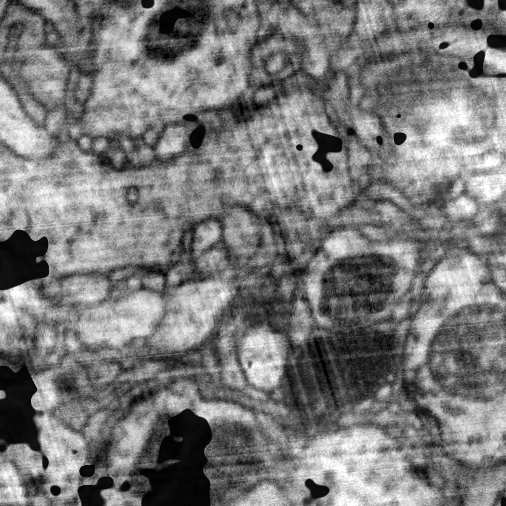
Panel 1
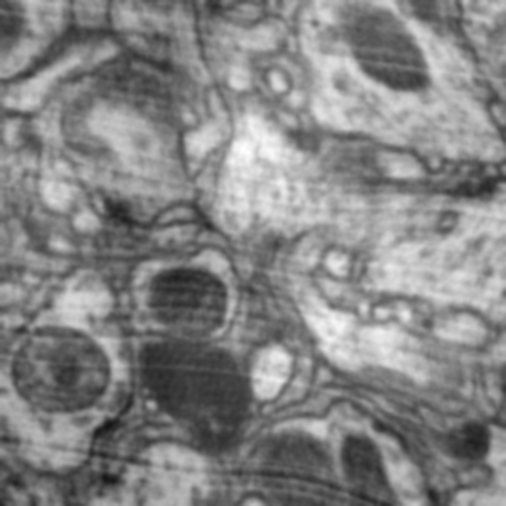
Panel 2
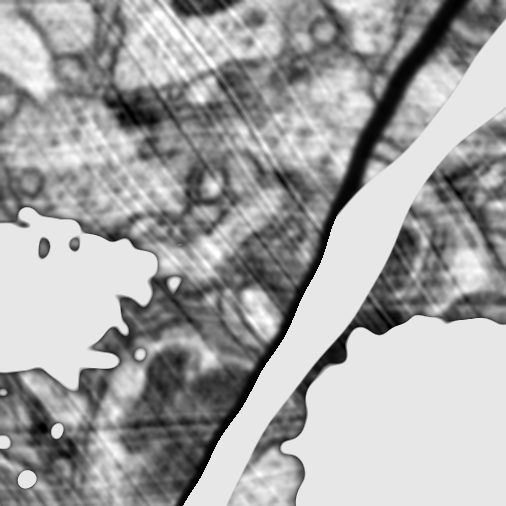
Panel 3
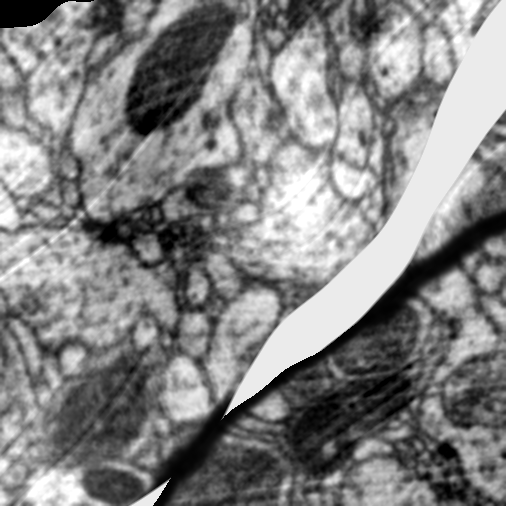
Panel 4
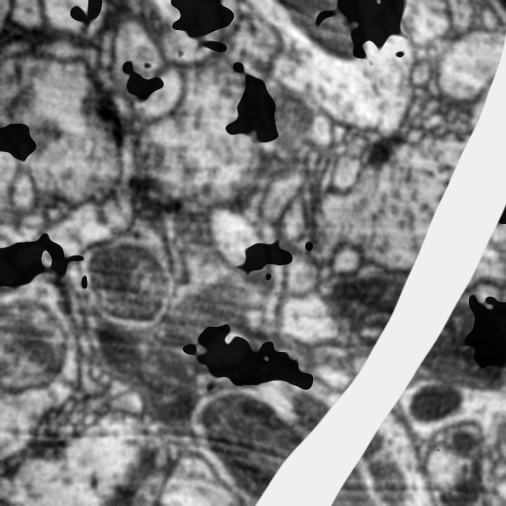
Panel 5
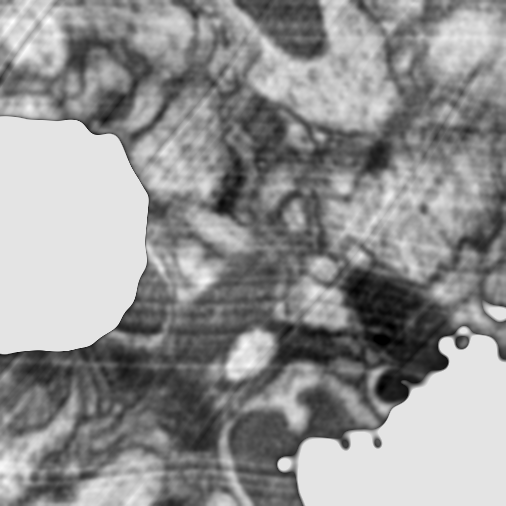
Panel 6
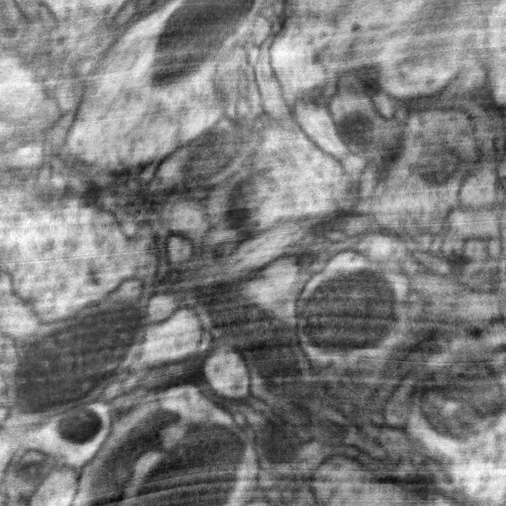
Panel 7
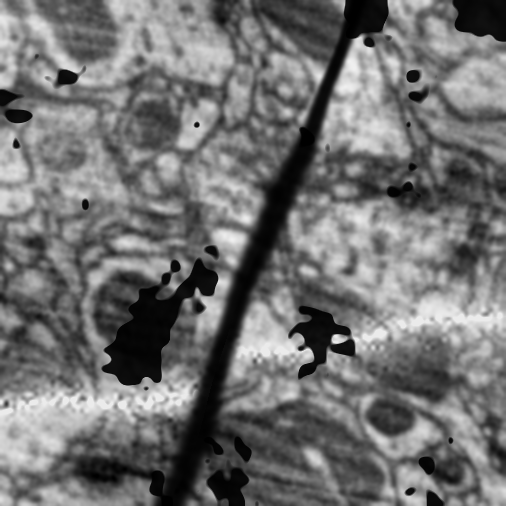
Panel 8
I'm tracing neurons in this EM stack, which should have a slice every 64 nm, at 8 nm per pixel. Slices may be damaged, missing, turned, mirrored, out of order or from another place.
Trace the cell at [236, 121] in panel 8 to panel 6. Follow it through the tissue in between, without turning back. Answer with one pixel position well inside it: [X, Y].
[206, 41]

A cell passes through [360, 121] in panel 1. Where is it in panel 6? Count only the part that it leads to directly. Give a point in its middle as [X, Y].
[152, 98]

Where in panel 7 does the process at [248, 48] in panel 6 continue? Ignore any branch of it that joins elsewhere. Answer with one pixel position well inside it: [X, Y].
[234, 74]

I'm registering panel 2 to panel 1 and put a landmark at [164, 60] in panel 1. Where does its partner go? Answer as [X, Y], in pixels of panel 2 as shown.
[401, 85]

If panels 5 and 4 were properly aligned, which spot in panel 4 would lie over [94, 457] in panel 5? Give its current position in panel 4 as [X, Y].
[404, 504]

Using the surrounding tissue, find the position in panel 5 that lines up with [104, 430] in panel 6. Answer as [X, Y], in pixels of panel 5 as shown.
[95, 395]

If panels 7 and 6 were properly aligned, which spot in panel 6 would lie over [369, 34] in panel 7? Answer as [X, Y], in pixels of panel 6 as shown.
[70, 10]

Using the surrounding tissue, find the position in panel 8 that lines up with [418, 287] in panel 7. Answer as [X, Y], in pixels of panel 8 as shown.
[77, 277]

